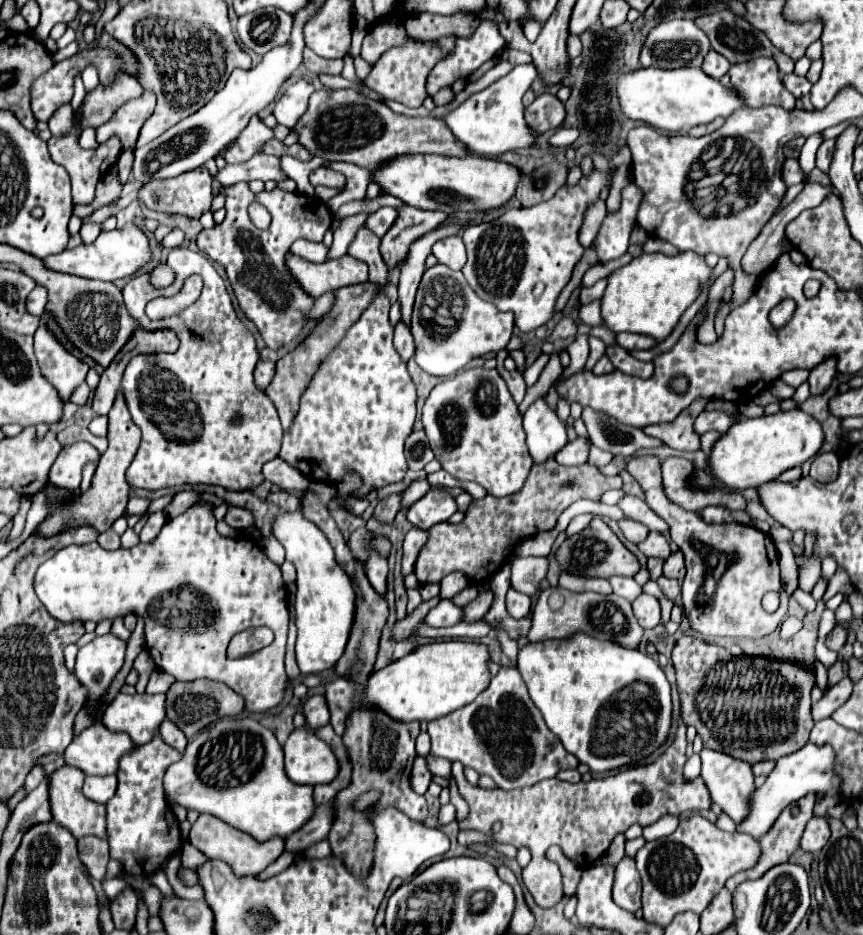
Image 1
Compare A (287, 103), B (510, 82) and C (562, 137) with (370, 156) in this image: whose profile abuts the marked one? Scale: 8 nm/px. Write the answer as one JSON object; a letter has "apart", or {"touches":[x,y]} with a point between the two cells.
{"A":{"touches":[305,109]},"B":{"touches":[455,136]},"C":"apart"}

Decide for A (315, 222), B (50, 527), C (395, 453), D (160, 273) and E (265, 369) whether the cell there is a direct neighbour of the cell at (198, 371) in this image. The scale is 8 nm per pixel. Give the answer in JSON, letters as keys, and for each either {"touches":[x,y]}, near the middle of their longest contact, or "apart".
{"A":{"touches":[206,256]},"B":{"touches":[140,436]},"C":{"touches":[280,442]},"D":{"touches":[167,286]},"E":{"touches":[253,378]}}

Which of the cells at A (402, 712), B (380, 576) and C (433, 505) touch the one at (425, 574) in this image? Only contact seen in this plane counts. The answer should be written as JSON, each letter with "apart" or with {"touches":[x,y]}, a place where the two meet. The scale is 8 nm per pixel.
{"A":"apart","B":"apart","C":{"touches":[436,523]}}

